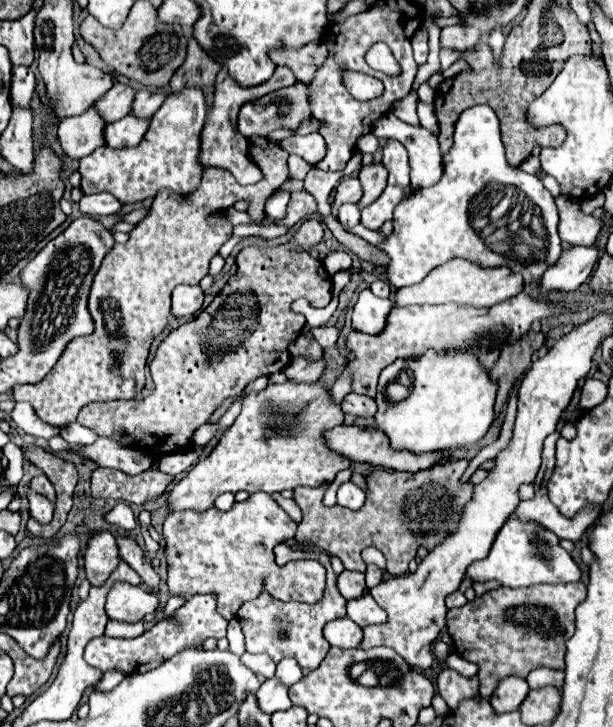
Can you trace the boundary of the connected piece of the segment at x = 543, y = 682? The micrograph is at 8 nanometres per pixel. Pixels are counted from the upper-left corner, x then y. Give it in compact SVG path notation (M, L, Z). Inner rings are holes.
M536 668L530 672L530 676L526 678L530 688L546 688L546 686L554 686L558 690L562 690L564 686L564 672L558 670L550 670L550 668Z

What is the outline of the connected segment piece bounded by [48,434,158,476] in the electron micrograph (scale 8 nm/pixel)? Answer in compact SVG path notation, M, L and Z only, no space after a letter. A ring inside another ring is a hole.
M54 436L48 440L48 446L54 452L60 450L78 450L82 456L90 456L96 464L100 466L108 466L108 468L116 468L122 470L130 476L142 474L144 470L156 470L158 464L142 450L136 448L124 448L122 444L116 444L116 440L112 438L98 438L94 444L90 446L82 446L82 444L68 444L66 440L62 440L62 436Z

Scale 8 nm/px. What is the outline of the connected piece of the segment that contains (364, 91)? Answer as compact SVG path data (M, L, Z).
M344 70L342 82L356 100L372 100L372 98L382 96L384 92L384 84L378 78L368 76L364 72L356 72L356 70L350 70L350 72Z

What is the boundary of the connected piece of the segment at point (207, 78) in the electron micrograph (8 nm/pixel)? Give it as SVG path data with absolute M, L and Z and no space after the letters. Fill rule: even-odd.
M190 38L186 62L174 72L170 80L170 90L180 92L182 88L200 88L206 96L206 106L210 108L210 100L214 94L214 80L218 72L220 72L220 64L216 64L214 60L208 60L208 56L200 52L200 46L196 44L196 40Z

